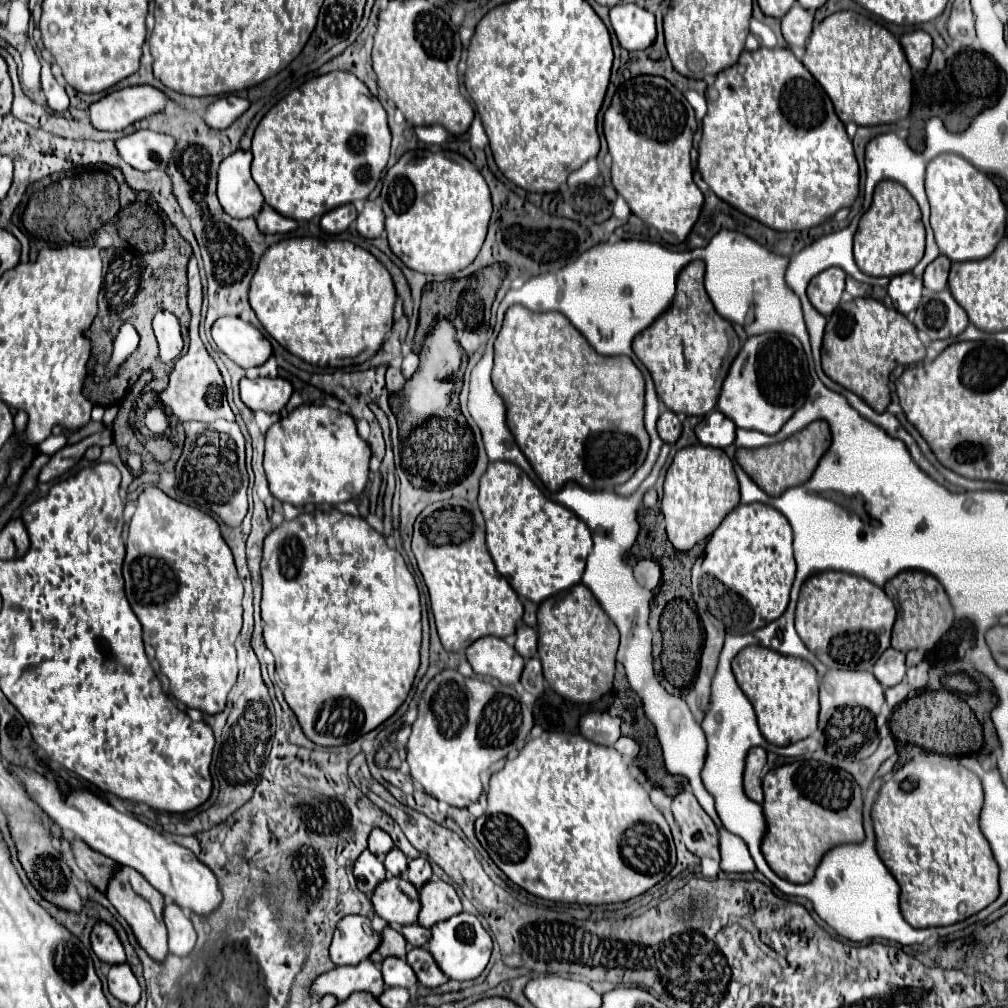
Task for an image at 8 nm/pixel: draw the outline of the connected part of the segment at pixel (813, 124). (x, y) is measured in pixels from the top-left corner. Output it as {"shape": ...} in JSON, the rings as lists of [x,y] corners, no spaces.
{"shape":[[[788,48],[744,50],[734,66],[724,68],[716,76],[714,84],[706,90],[706,100],[708,112],[702,120],[698,172],[720,200],[782,232],[818,226],[836,210],[852,206],[860,186],[852,142],[846,136],[844,124],[838,120],[830,98]]]}

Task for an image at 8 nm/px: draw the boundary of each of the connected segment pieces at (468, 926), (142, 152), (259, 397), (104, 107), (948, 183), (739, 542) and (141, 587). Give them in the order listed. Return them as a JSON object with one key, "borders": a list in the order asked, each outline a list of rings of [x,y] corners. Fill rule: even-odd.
{"borders":[[[[462,912],[458,916],[452,916],[450,920],[444,920],[432,928],[432,940],[428,944],[430,954],[434,956],[440,970],[452,978],[452,980],[472,980],[482,974],[490,960],[492,952],[492,938],[482,928],[480,920],[468,912]]],[[[136,130],[114,142],[120,158],[136,170],[164,170],[174,150],[174,138],[152,130]]],[[[284,378],[240,380],[240,398],[252,410],[280,412],[292,394],[292,384]]],[[[132,86],[90,104],[90,122],[98,130],[124,130],[148,114],[164,110],[168,98],[152,86]]],[[[940,154],[926,168],[926,196],[930,202],[930,226],[940,254],[952,262],[982,260],[994,252],[1006,230],[1006,208],[996,184],[958,154]]],[[[738,504],[714,530],[704,554],[694,562],[692,594],[716,628],[726,634],[748,634],[774,622],[786,610],[794,572],[792,528],[786,516],[768,504]]],[[[154,486],[146,488],[136,500],[136,512],[130,520],[122,572],[128,602],[142,624],[144,642],[156,650],[160,672],[170,680],[170,694],[188,708],[196,708],[204,714],[222,712],[226,694],[238,676],[236,638],[242,630],[244,588],[216,520],[198,508],[176,502]]]]}

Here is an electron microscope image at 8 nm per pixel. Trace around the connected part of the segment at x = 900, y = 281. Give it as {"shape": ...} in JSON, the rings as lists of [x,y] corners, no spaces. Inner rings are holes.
{"shape":[[[910,272],[898,274],[890,280],[888,284],[888,296],[892,300],[892,306],[902,312],[908,314],[912,310],[918,308],[920,304],[920,296],[922,296],[922,280],[912,276]]]}

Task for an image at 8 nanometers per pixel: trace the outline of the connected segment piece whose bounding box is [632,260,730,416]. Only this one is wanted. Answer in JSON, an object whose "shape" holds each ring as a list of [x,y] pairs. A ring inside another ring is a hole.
{"shape":[[[690,262],[678,274],[676,296],[668,312],[662,312],[632,342],[634,354],[652,374],[656,394],[666,408],[686,416],[706,416],[716,406],[724,380],[720,368],[728,352],[728,326],[730,322],[714,310],[704,290],[704,262]]]}

